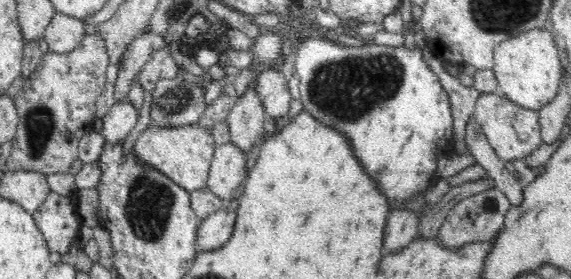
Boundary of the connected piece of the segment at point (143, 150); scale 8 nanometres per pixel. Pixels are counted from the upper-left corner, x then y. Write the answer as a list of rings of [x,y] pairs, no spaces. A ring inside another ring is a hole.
[[[204,123],[187,124],[187,126],[150,126],[139,134],[133,144],[133,159],[141,165],[151,165],[159,170],[159,173],[167,175],[168,179],[177,183],[179,187],[188,193],[207,187],[209,178],[209,166],[213,160],[216,143],[212,132]]]

